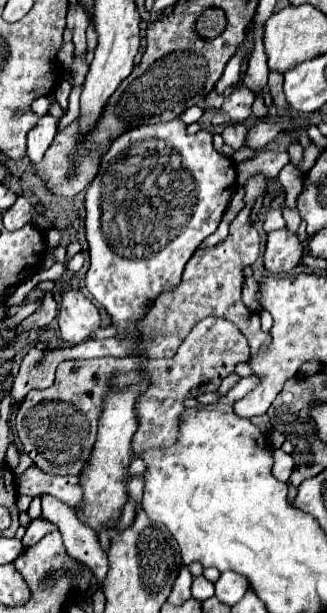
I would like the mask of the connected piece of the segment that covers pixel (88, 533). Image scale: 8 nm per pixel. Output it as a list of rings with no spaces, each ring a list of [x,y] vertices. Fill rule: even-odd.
[[[44,493],[40,495],[40,499],[42,499],[42,515],[60,529],[70,557],[78,557],[80,561],[88,563],[98,583],[102,583],[108,571],[108,559],[98,543],[96,531],[86,523],[82,523],[74,513],[74,509],[60,503],[56,497]]]

